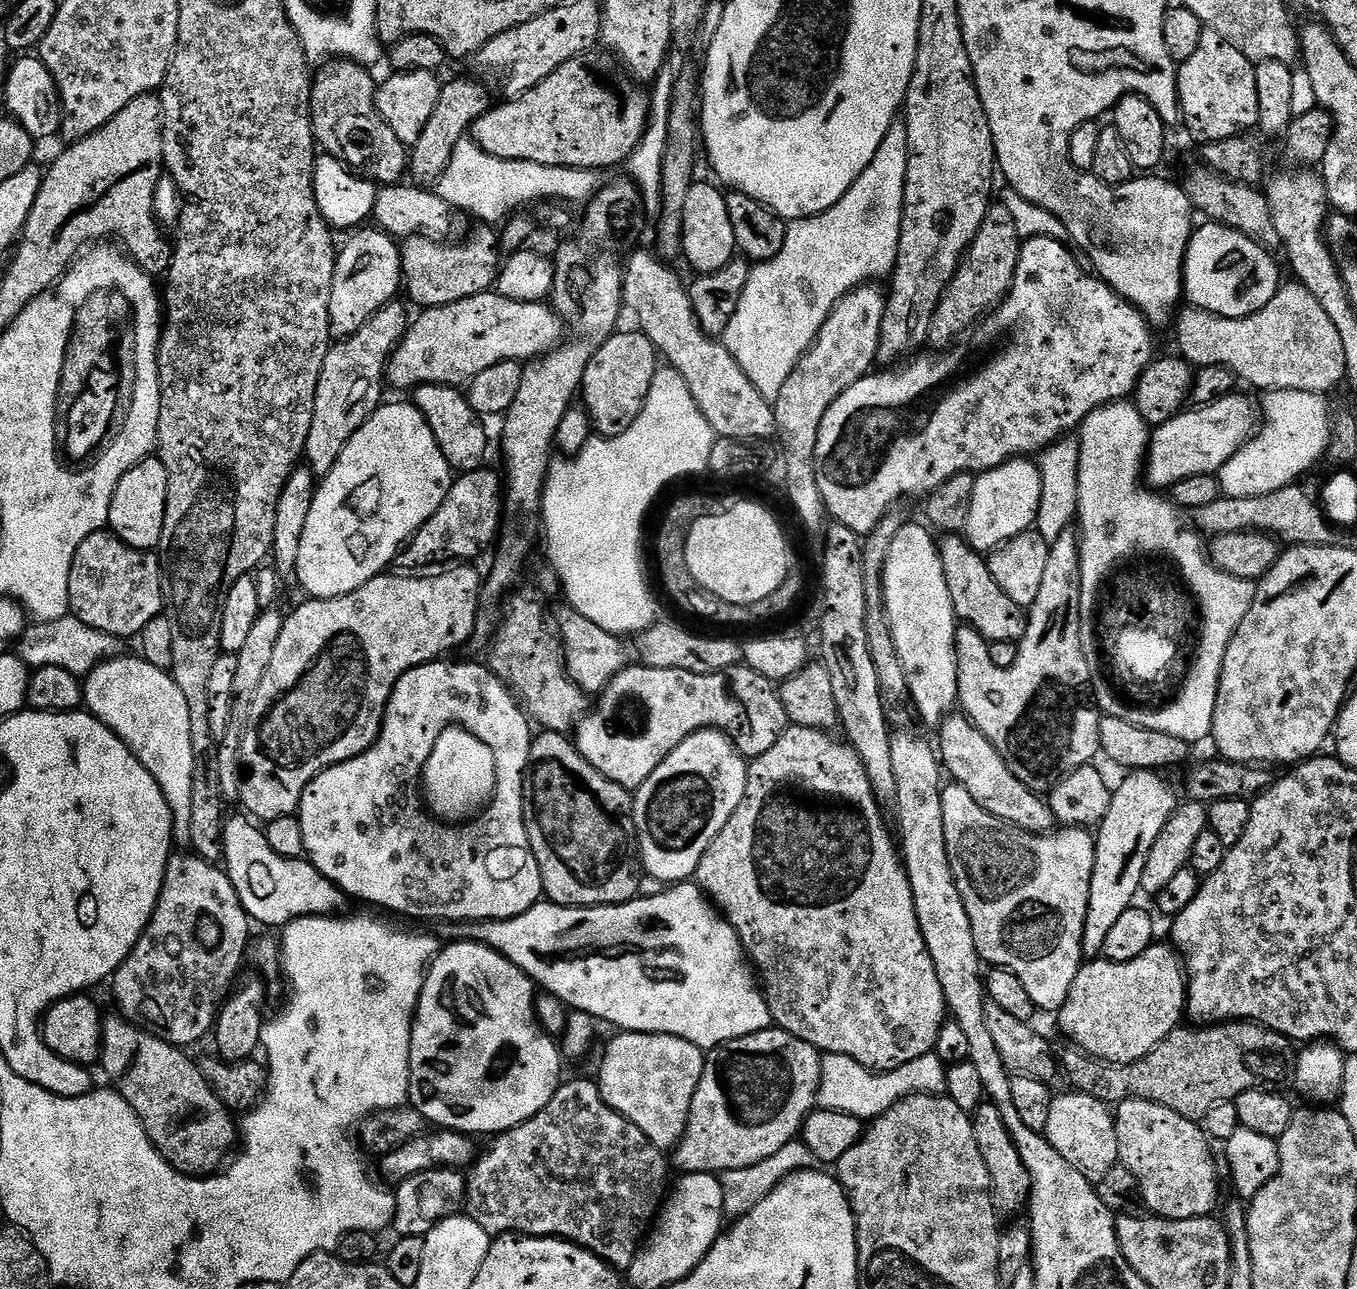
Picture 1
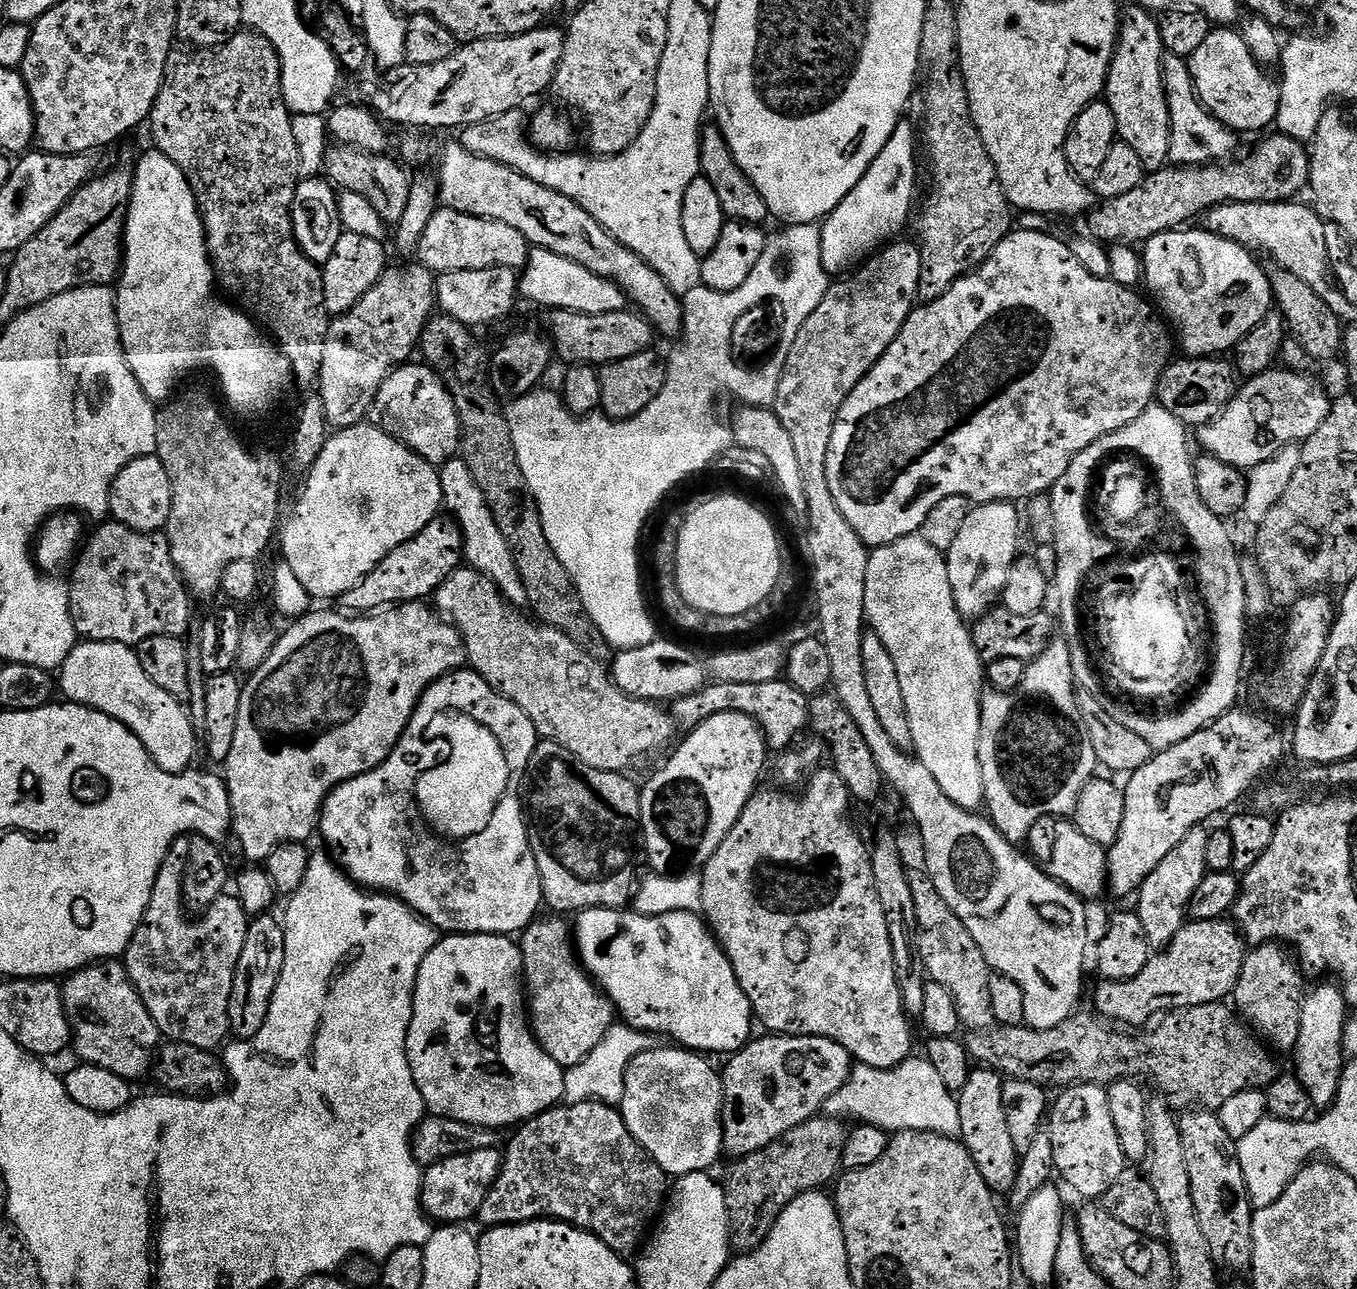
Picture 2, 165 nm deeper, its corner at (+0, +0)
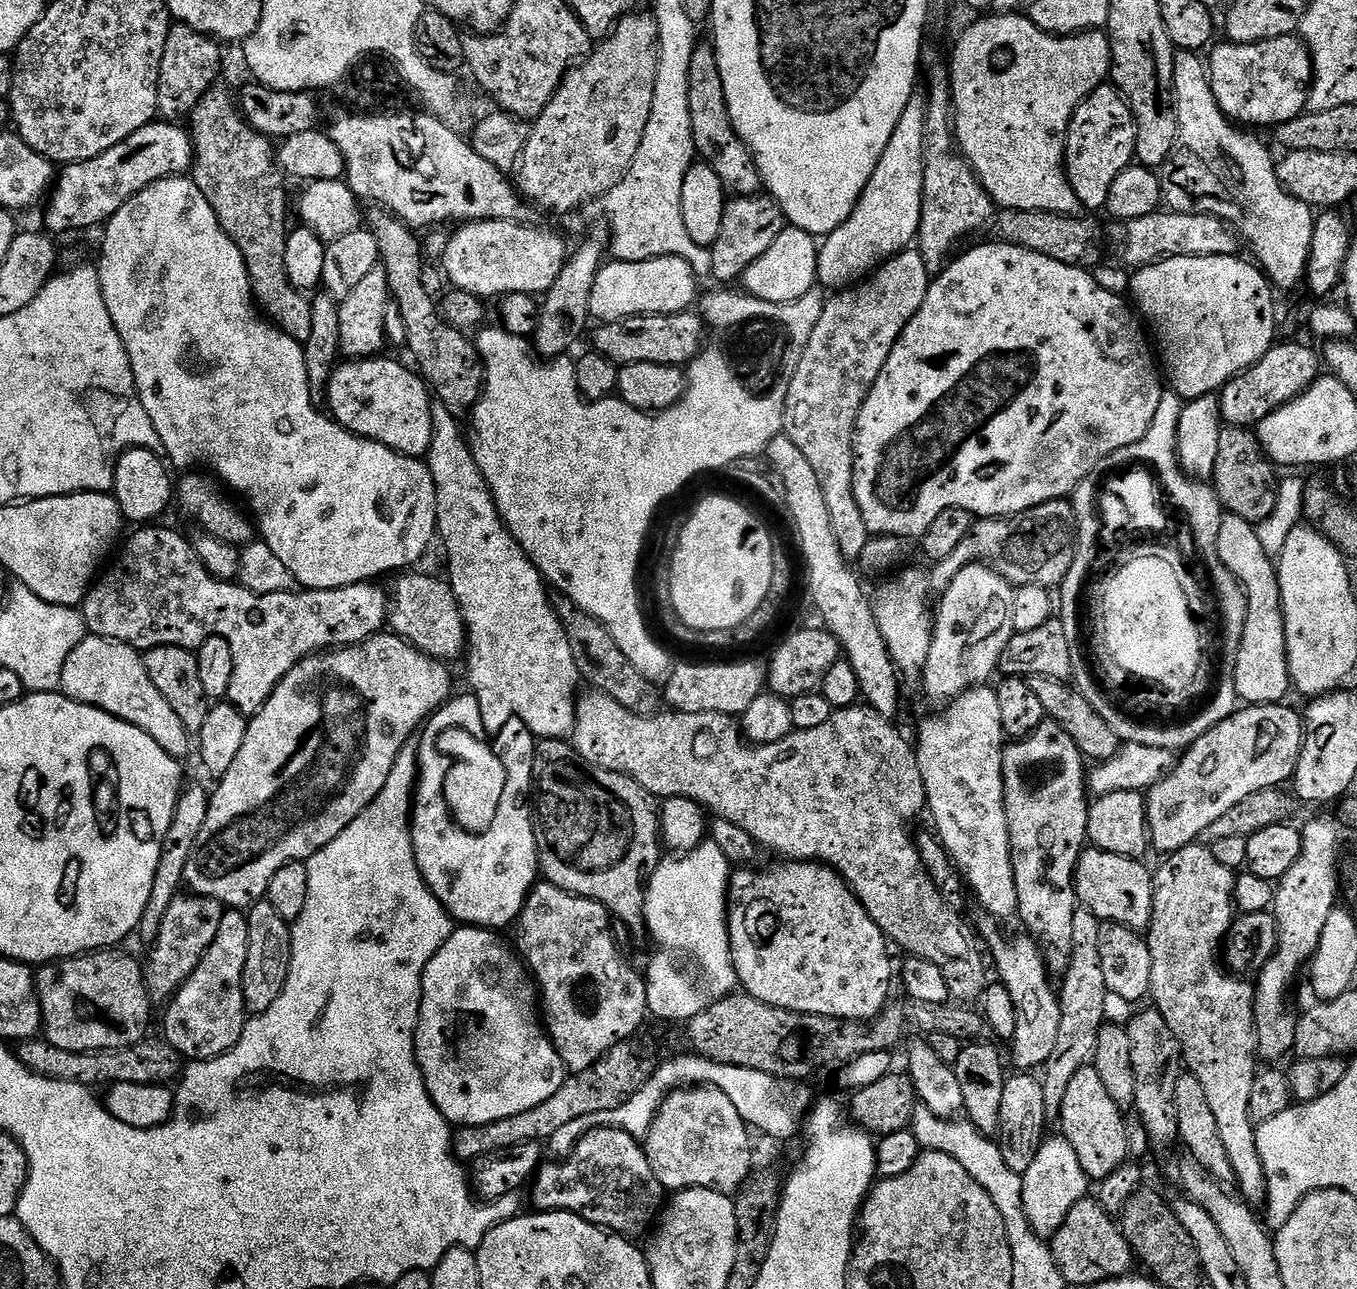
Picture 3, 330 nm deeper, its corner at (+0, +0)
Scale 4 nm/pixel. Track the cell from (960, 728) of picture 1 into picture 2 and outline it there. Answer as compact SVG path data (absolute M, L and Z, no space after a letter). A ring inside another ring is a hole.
M1047 816L1034 822L1026 841L1026 848L1047 876L1062 882L1081 900L1091 902L1106 892L1108 854L1105 845L1086 838L1086 834L1082 834L1082 830L1078 830L1078 826L1071 819Z

